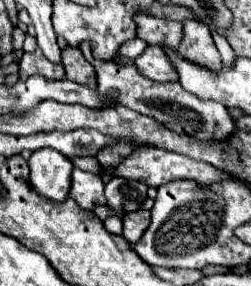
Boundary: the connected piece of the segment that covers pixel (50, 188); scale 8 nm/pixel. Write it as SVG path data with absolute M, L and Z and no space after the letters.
M39 149L29 157L35 193L51 201L65 201L71 189L71 161L55 149Z

